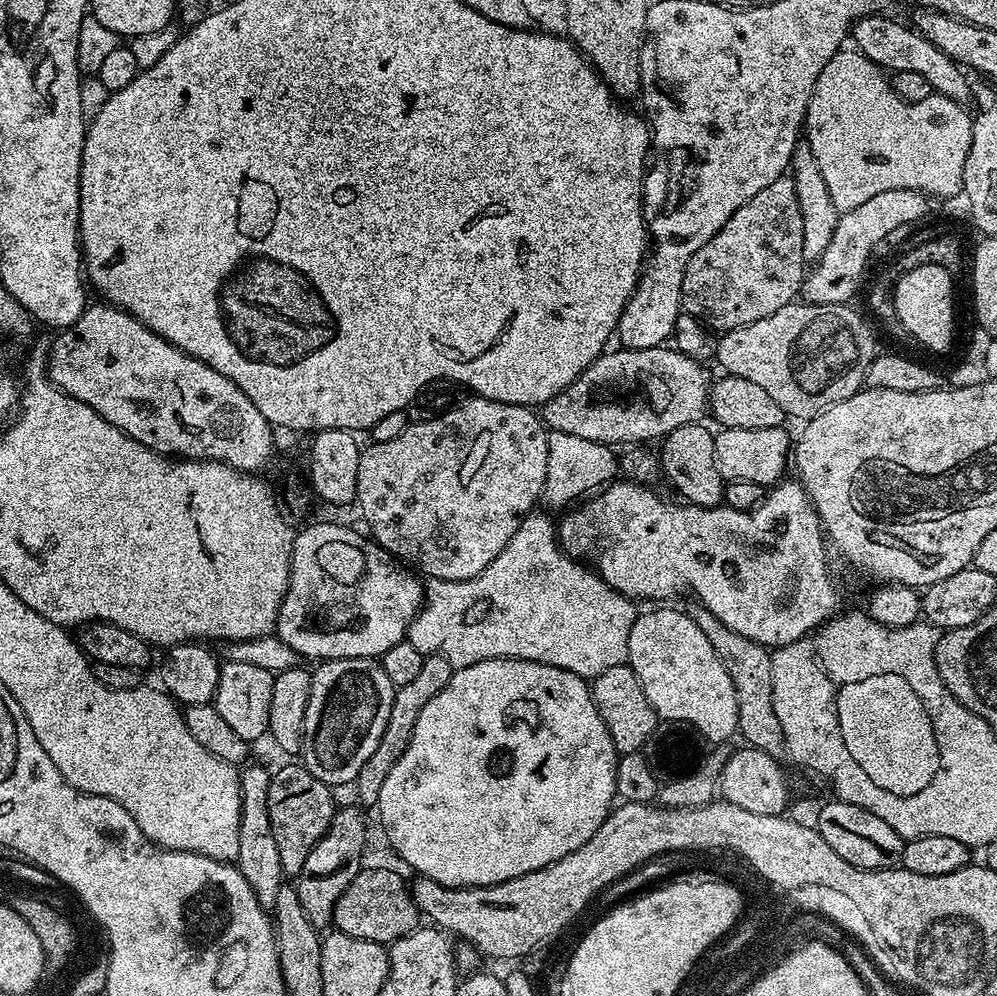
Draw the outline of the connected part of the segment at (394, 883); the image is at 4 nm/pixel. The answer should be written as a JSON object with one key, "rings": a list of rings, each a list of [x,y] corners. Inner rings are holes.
{"rings":[[[365,867],[354,878],[354,882],[346,886],[332,915],[335,931],[385,946],[391,946],[398,938],[410,934],[421,920],[422,914],[416,909],[409,881],[404,881],[392,868]]]}

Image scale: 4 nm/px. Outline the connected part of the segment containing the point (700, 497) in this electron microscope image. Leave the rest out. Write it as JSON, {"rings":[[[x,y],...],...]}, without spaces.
{"rings":[[[697,422],[695,424],[687,424],[686,426],[678,426],[678,430],[670,430],[670,434],[666,434],[659,441],[658,447],[658,468],[670,483],[676,487],[675,495],[681,501],[697,504],[703,508],[718,508],[724,504],[724,475],[718,470],[718,462],[714,458],[714,442],[716,437],[713,429],[707,428],[707,423]]]}

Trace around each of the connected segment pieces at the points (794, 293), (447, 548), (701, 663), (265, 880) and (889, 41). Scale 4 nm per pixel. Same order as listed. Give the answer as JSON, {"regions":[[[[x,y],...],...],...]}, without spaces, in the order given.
{"regions":[[[[785,174],[770,182],[766,190],[754,194],[746,206],[734,210],[726,226],[722,226],[722,230],[718,230],[718,234],[714,234],[714,238],[710,238],[710,242],[706,242],[706,246],[702,246],[702,250],[690,258],[690,262],[686,262],[686,274],[682,274],[680,306],[705,328],[723,334],[750,322],[758,322],[761,318],[770,318],[770,314],[782,310],[782,306],[793,303],[801,295],[805,275],[802,210],[798,210],[798,194],[794,190],[791,175]]],[[[473,395],[471,399],[465,404],[457,403],[455,406],[433,416],[431,420],[416,420],[409,423],[408,428],[402,430],[402,434],[398,434],[398,438],[390,438],[390,442],[369,443],[369,448],[367,445],[360,453],[358,490],[356,491],[355,503],[360,504],[360,512],[364,515],[365,522],[372,527],[371,539],[381,544],[391,556],[407,562],[424,578],[469,580],[482,574],[482,570],[486,570],[486,566],[490,566],[490,562],[494,562],[494,558],[498,558],[498,554],[502,554],[502,550],[506,550],[506,542],[510,542],[510,538],[514,538],[514,534],[520,529],[522,518],[537,507],[538,501],[544,494],[549,429],[543,419],[537,413],[535,416],[532,413],[535,411],[523,404],[494,402],[485,396],[477,395]]],[[[656,606],[653,612],[641,611],[636,617],[634,626],[630,626],[630,646],[628,647],[627,664],[634,670],[638,682],[642,682],[642,690],[646,694],[646,702],[656,711],[657,717],[664,720],[681,720],[692,728],[697,728],[702,735],[712,742],[728,742],[731,736],[737,735],[738,702],[734,698],[734,682],[730,682],[730,674],[726,674],[726,666],[718,662],[718,654],[714,654],[714,646],[706,639],[706,634],[689,618],[687,611],[672,606]]],[[[249,763],[240,772],[240,821],[238,822],[238,854],[235,858],[235,865],[246,882],[250,882],[250,890],[258,898],[258,902],[266,910],[272,909],[278,898],[278,890],[285,883],[286,877],[282,870],[282,860],[278,854],[278,844],[274,842],[274,832],[270,830],[270,810],[268,809],[268,791],[272,781],[269,769],[264,769],[260,764]]],[[[873,14],[864,16],[857,20],[850,29],[850,40],[854,43],[855,51],[861,52],[870,62],[874,62],[885,73],[895,74],[897,72],[909,72],[918,74],[921,78],[926,78],[930,82],[933,93],[938,96],[945,96],[951,100],[967,101],[968,80],[965,69],[950,59],[934,42],[930,42],[921,32],[907,23],[899,24],[896,20],[891,20],[888,14]]]]}

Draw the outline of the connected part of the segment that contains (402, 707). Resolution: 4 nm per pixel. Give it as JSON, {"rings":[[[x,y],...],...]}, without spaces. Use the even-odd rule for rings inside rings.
{"rings":[[[439,654],[426,656],[422,662],[422,671],[409,684],[393,691],[390,718],[386,718],[386,730],[382,730],[382,738],[378,742],[374,754],[370,754],[370,758],[366,758],[366,763],[363,764],[362,770],[358,770],[354,781],[354,789],[356,788],[357,794],[360,795],[361,802],[359,801],[359,803],[361,805],[375,805],[378,794],[386,783],[386,774],[390,774],[390,770],[394,770],[394,764],[398,762],[398,758],[402,758],[406,746],[410,746],[414,726],[418,723],[418,714],[422,714],[426,702],[430,702],[430,698],[434,698],[434,694],[446,690],[453,671],[452,663],[445,656]]]}

